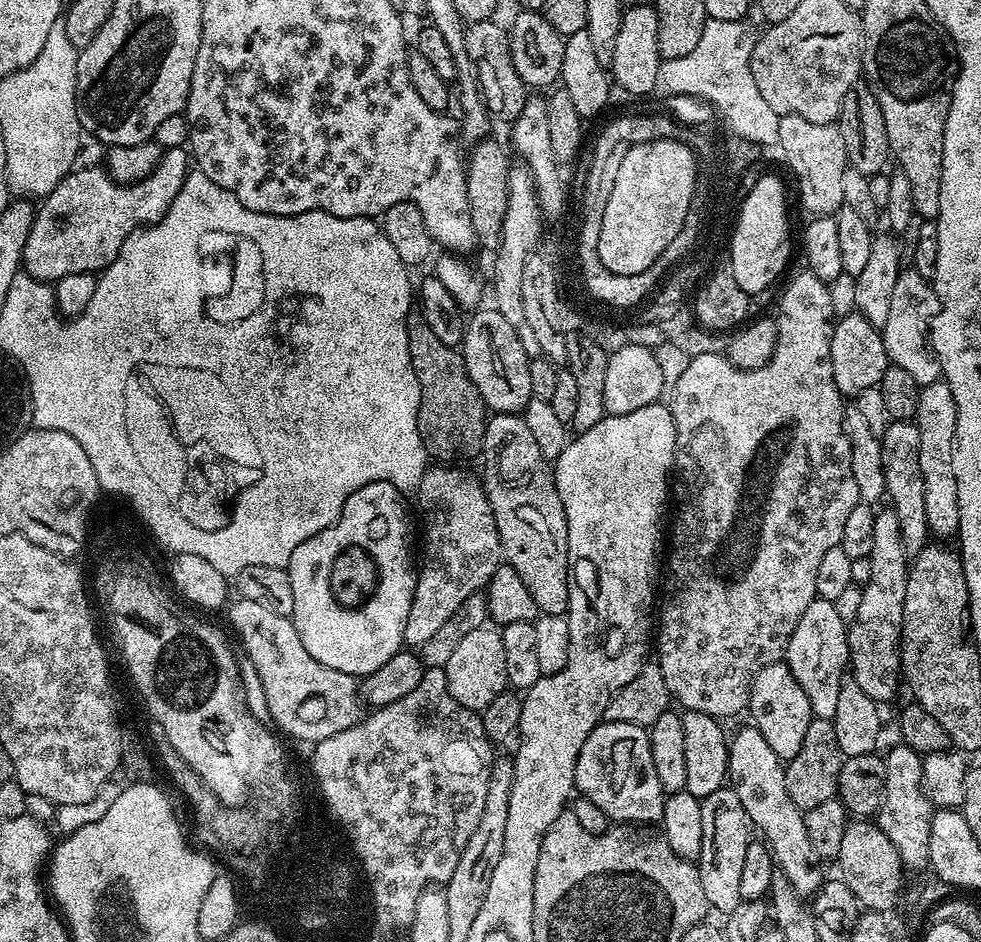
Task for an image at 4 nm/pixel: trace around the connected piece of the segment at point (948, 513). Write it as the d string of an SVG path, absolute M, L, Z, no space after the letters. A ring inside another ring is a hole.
M943 378L921 387L914 422L918 426L918 462L922 462L922 478L926 492L926 522L929 533L936 538L955 537L960 530L958 486L954 478L958 410L954 406L954 394Z

